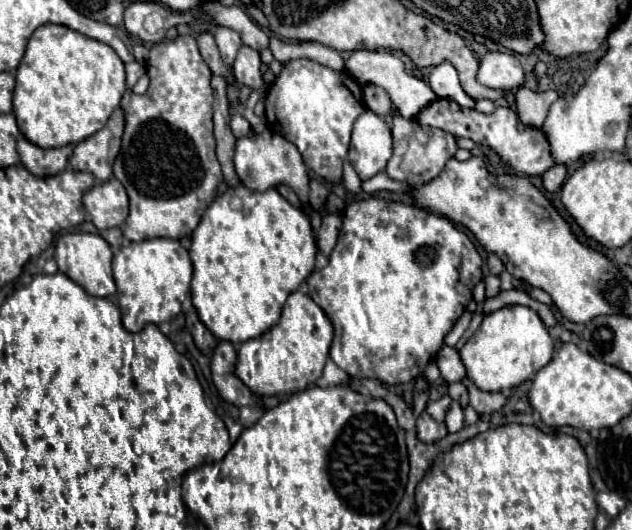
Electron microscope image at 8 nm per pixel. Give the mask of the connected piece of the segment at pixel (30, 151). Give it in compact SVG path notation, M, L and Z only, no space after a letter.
M21 138L17 142L17 152L21 156L21 164L35 176L55 176L67 168L67 160L73 152L73 146L61 148L39 148L29 140Z

